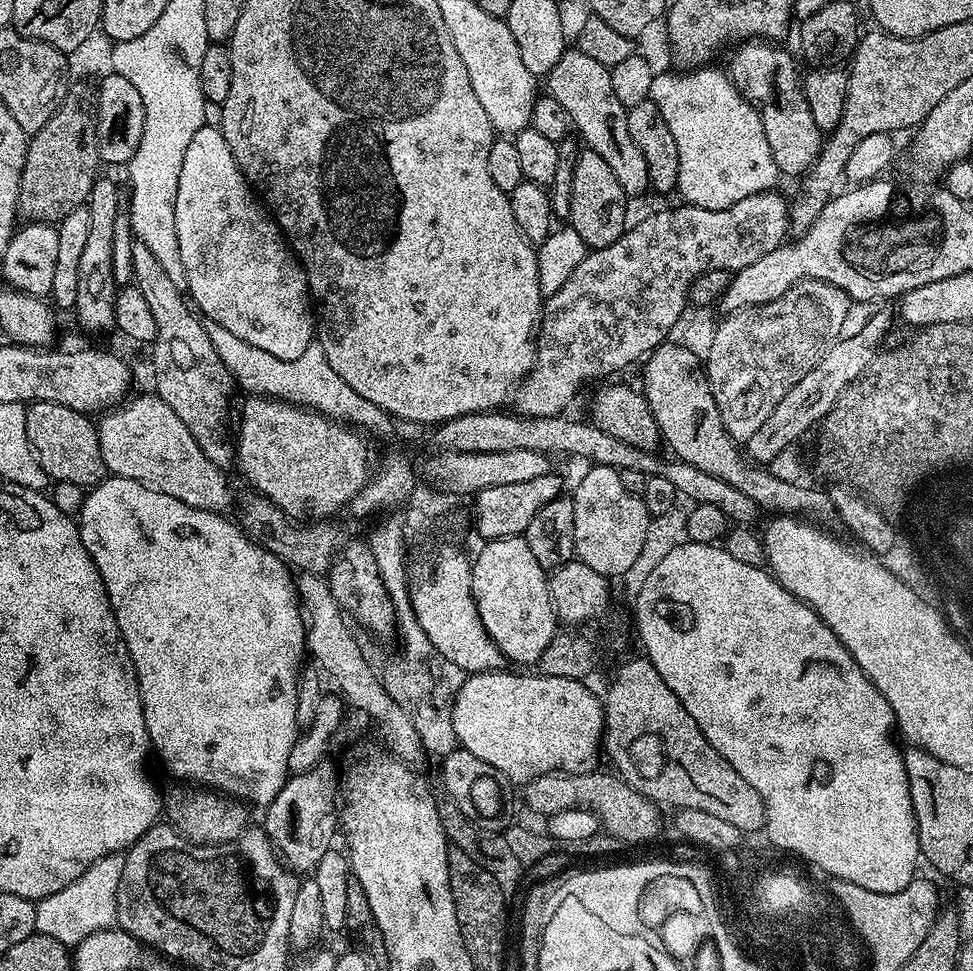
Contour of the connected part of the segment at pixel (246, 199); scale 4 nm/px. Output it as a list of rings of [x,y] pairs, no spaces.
[[[208,122],[200,127],[198,134],[194,134],[194,138],[190,138],[190,146],[186,146],[186,158],[182,158],[182,174],[178,178],[178,194],[174,202],[174,230],[178,230],[178,254],[182,254],[182,266],[186,270],[187,295],[190,297],[191,303],[211,323],[226,326],[226,330],[230,330],[230,334],[242,338],[242,342],[250,342],[250,346],[258,346],[258,350],[266,350],[266,354],[274,354],[274,358],[283,360],[298,358],[298,354],[302,354],[302,350],[306,350],[306,346],[310,346],[314,342],[314,301],[308,291],[308,279],[304,268],[297,260],[284,233],[280,231],[280,225],[266,211],[265,205],[258,199],[257,193],[253,191],[247,178],[242,174],[230,146],[226,142],[224,133],[220,131],[219,127],[212,125],[211,128],[211,123]]]

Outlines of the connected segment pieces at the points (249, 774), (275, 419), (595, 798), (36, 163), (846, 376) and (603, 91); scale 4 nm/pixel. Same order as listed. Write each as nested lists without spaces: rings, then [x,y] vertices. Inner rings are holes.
[[[109,475],[85,495],[78,527],[82,546],[86,546],[104,588],[108,591],[108,601],[114,610],[118,630],[134,662],[151,751],[160,755],[165,770],[170,775],[177,776],[180,779],[177,781],[191,782],[249,805],[267,806],[288,780],[290,750],[298,739],[295,704],[297,680],[302,673],[300,659],[305,659],[306,656],[304,623],[300,617],[300,601],[296,598],[296,585],[289,565],[256,543],[235,519],[227,520],[226,517],[219,512],[209,512],[207,508],[186,506],[186,502],[170,498],[170,494],[162,494],[137,480]]]
[[[252,394],[247,399],[240,408],[240,429],[234,432],[234,464],[248,479],[247,487],[274,502],[274,506],[297,522],[324,522],[327,516],[343,508],[345,511],[374,472],[372,452],[368,449],[369,437],[355,427],[313,412],[311,408],[273,400],[270,396]]]
[[[600,771],[547,772],[536,776],[523,785],[524,800],[528,803],[529,810],[537,812],[542,818],[549,818],[560,811],[570,811],[572,808],[592,812],[603,831],[609,836],[618,837],[625,845],[654,839],[660,832],[661,809],[656,801],[646,799],[641,792],[635,792],[611,771]]]
[[[72,82],[69,83],[68,92],[50,120],[30,136],[16,203],[19,219],[24,222],[59,222],[63,216],[70,214],[87,201],[90,190],[101,171],[99,168],[102,168],[102,161],[98,154],[98,138],[96,137],[94,88],[88,82]]]
[[[887,299],[849,303],[846,318],[842,318],[840,337],[834,342],[834,346],[830,346],[830,350],[826,350],[822,362],[818,362],[818,366],[814,366],[814,370],[810,370],[806,378],[798,381],[788,391],[786,398],[782,398],[782,402],[774,406],[774,411],[770,413],[770,418],[766,418],[766,422],[762,422],[762,427],[755,434],[750,434],[746,452],[756,463],[771,465],[772,459],[779,452],[793,447],[797,443],[795,440],[802,439],[808,431],[811,433],[834,406],[840,392],[869,366],[870,360],[881,351],[884,332],[892,328],[894,308],[888,304],[891,303]]]
[[[565,50],[554,70],[548,72],[546,83],[547,95],[558,98],[559,104],[566,106],[571,127],[580,131],[579,139],[586,145],[587,151],[599,154],[606,166],[614,170],[614,178],[618,178],[625,196],[635,198],[649,191],[646,158],[642,158],[642,150],[638,150],[634,138],[630,138],[628,109],[614,95],[609,68],[579,50]]]

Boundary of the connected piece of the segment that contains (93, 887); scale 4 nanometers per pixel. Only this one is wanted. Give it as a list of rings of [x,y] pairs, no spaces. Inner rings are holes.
[[[123,855],[102,858],[94,862],[90,870],[86,870],[78,879],[70,882],[70,886],[58,890],[58,894],[50,894],[35,901],[36,932],[41,936],[54,938],[65,946],[75,946],[90,938],[90,934],[98,934],[113,927],[116,924],[118,882],[122,878],[123,865]]]

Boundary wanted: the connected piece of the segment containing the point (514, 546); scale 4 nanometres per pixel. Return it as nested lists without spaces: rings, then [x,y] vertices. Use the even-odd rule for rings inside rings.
[[[523,536],[490,540],[483,547],[484,549],[471,561],[473,600],[477,604],[482,625],[497,644],[505,661],[512,663],[513,660],[516,663],[513,665],[516,666],[535,665],[542,658],[542,652],[546,650],[546,646],[550,646],[550,642],[558,631],[556,611],[548,589],[549,573],[542,566],[538,566],[538,558],[534,558],[534,553]]]

